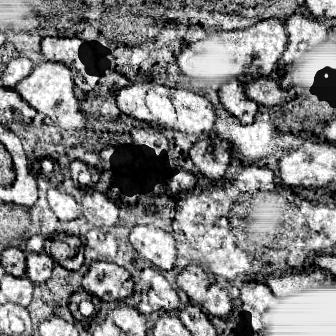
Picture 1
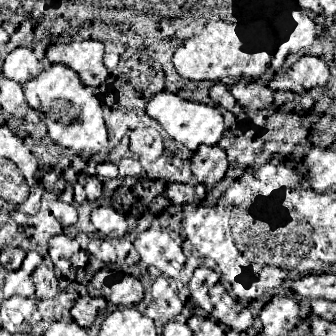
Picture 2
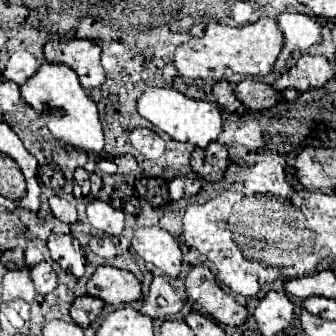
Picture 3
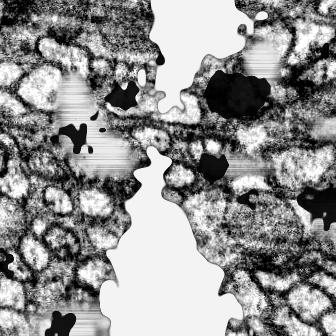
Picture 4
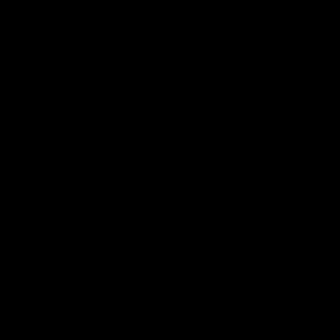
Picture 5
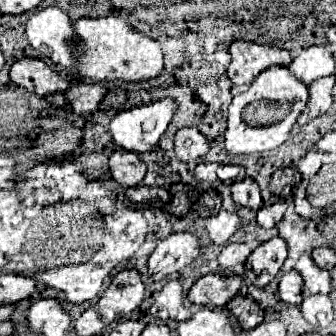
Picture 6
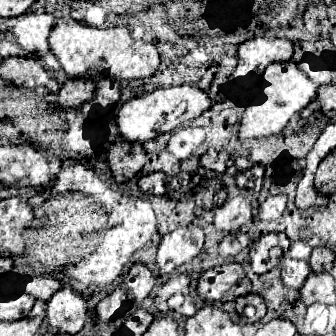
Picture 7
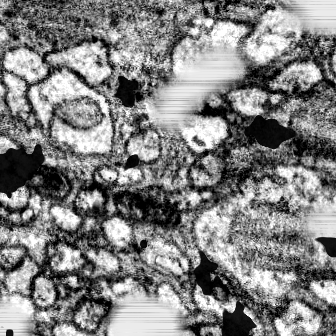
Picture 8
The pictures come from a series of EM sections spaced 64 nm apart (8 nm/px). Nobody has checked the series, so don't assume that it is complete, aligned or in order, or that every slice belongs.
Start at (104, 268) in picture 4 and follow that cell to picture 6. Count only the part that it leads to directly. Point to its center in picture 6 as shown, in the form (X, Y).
(214, 290)

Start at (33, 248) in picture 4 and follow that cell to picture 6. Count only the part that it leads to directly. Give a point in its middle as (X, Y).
(289, 289)

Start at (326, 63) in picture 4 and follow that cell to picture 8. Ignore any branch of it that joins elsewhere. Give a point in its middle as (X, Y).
(300, 77)

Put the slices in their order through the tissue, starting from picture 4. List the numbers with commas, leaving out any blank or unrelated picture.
4, 1, 7, 3, 2, 6, 8

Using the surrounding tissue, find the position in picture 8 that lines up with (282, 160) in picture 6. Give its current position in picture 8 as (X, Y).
(53, 160)

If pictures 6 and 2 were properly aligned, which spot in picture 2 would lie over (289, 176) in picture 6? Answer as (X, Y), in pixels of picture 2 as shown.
(46, 176)

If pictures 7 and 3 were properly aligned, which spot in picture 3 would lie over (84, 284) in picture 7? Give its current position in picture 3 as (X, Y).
(251, 284)

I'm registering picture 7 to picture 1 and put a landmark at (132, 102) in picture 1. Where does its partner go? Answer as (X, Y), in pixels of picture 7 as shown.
(203, 102)

